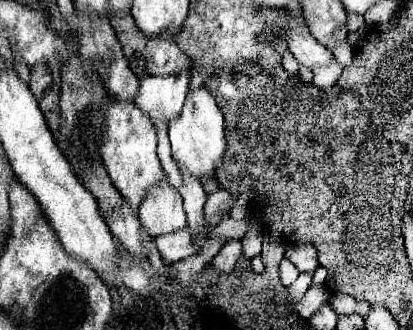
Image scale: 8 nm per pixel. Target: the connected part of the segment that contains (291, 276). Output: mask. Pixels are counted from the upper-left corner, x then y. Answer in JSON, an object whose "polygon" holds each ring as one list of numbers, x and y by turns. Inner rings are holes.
{"polygon":[[284,259,284,263,280,265,280,281,282,281,284,285,292,285,298,275,300,275,300,271,298,271,288,259]]}

